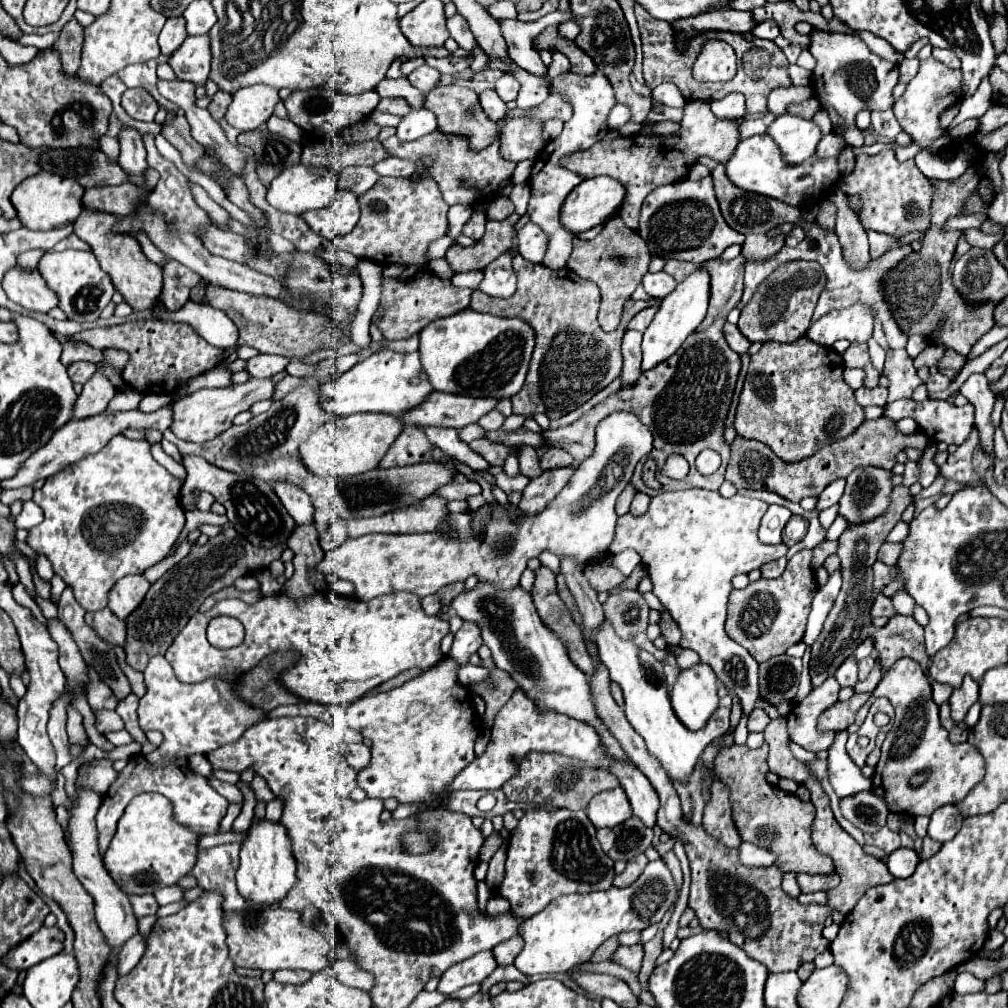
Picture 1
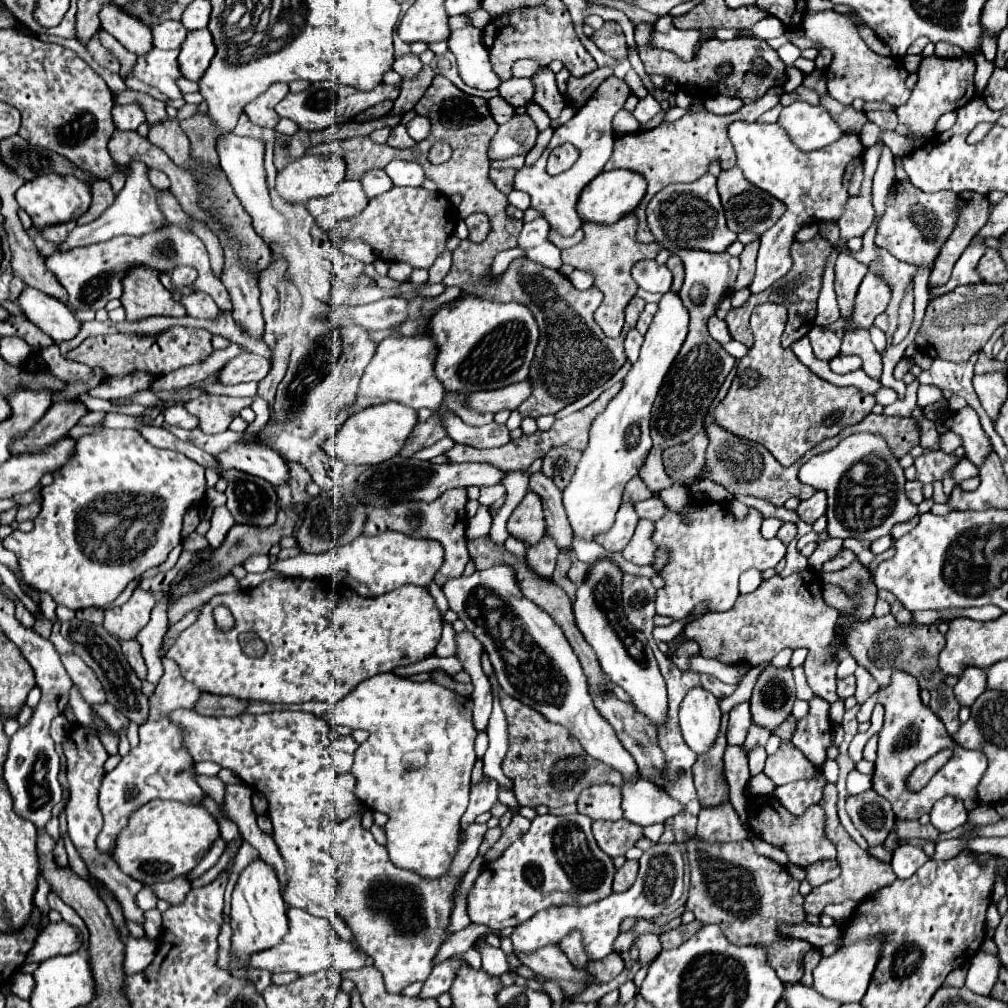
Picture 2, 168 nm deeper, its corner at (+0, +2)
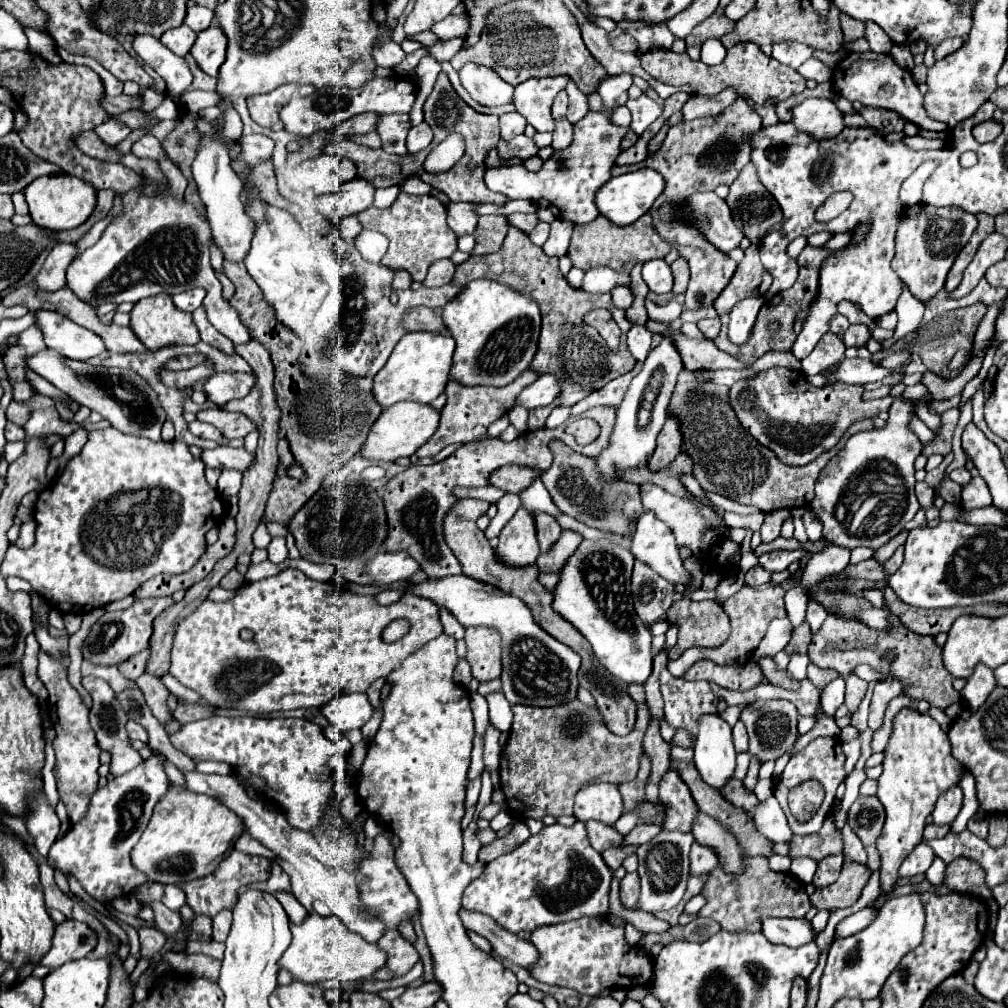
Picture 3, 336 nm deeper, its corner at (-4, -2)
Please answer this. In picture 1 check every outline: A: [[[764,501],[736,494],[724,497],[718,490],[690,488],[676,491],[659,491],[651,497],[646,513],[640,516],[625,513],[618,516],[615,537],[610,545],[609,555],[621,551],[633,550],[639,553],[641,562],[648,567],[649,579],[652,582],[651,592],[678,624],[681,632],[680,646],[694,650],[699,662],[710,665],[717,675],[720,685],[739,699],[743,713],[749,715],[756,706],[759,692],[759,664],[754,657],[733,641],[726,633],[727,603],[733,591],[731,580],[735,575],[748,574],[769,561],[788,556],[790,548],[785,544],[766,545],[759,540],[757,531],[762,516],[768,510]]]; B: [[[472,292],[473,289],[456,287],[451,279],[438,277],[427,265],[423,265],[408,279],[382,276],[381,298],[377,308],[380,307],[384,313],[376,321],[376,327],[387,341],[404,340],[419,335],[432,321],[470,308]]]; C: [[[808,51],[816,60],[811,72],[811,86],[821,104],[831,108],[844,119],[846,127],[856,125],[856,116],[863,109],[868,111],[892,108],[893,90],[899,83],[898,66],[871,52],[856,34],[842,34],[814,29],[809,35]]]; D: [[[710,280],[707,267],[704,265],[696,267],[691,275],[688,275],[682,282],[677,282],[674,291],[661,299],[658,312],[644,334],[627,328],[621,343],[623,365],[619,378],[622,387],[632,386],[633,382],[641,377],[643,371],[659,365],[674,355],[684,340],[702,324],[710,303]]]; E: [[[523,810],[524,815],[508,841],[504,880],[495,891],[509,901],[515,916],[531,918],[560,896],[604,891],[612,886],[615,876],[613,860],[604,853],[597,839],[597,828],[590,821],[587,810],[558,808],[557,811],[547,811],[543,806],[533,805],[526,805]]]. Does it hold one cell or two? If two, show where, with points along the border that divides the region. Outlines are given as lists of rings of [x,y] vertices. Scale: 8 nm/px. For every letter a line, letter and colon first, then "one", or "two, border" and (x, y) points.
A: one
B: one
C: one
D: two, border (643, 334), (640, 341), (642, 353), (641, 367), (643, 370)
E: one

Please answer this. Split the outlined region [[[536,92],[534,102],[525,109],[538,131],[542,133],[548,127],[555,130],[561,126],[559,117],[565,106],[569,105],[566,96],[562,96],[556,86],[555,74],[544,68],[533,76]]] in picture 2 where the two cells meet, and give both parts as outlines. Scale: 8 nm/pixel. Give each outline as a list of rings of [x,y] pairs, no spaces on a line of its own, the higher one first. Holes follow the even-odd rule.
[[[544,68],[533,76],[536,92],[534,102],[540,105],[551,120],[550,127],[555,130],[561,126],[559,117],[565,106],[569,105],[566,96],[562,96],[556,86],[555,74]]]
[[[532,102],[529,103],[525,107],[525,109],[525,114],[528,114],[532,118],[532,121],[534,121],[534,125],[536,125],[540,133],[550,127],[551,120],[548,118],[548,113],[545,113],[545,111],[542,109],[542,107],[540,107],[540,105]]]

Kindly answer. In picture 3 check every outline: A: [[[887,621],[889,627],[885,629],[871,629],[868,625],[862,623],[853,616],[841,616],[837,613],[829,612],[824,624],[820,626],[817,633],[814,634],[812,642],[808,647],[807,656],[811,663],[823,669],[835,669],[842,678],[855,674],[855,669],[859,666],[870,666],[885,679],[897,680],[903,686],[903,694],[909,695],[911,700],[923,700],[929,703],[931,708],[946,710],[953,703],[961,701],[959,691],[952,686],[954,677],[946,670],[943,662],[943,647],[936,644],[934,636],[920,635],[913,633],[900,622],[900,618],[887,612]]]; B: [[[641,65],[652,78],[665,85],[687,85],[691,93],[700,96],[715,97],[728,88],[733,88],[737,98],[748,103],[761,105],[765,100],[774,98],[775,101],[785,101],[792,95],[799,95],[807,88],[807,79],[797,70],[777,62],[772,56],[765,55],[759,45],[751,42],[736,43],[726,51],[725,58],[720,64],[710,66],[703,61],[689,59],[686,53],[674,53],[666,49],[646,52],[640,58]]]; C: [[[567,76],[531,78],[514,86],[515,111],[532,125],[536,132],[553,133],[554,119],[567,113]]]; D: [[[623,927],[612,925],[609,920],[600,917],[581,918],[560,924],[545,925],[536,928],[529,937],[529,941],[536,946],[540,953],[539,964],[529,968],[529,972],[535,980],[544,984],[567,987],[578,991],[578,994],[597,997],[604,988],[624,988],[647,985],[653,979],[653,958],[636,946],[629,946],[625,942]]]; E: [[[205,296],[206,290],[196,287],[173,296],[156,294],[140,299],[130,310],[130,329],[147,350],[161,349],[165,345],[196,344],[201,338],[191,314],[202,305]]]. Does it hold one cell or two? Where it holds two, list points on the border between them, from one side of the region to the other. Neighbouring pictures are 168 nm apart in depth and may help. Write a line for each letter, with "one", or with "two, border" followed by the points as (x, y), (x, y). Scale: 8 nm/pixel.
A: one
B: one
C: two, border (564, 89), (562, 88), (553, 98), (550, 107), (553, 119)
D: one
E: two, border (171, 296), (171, 300), (181, 310), (191, 313)

